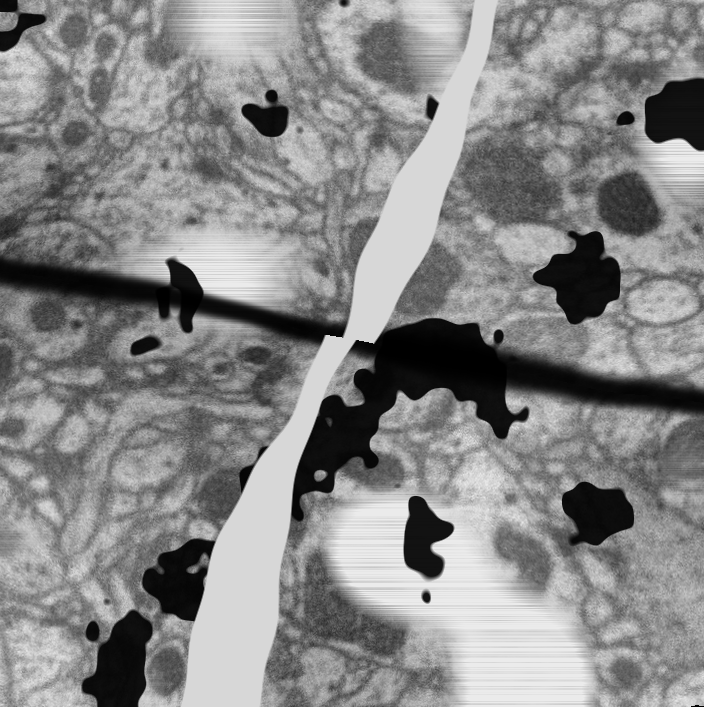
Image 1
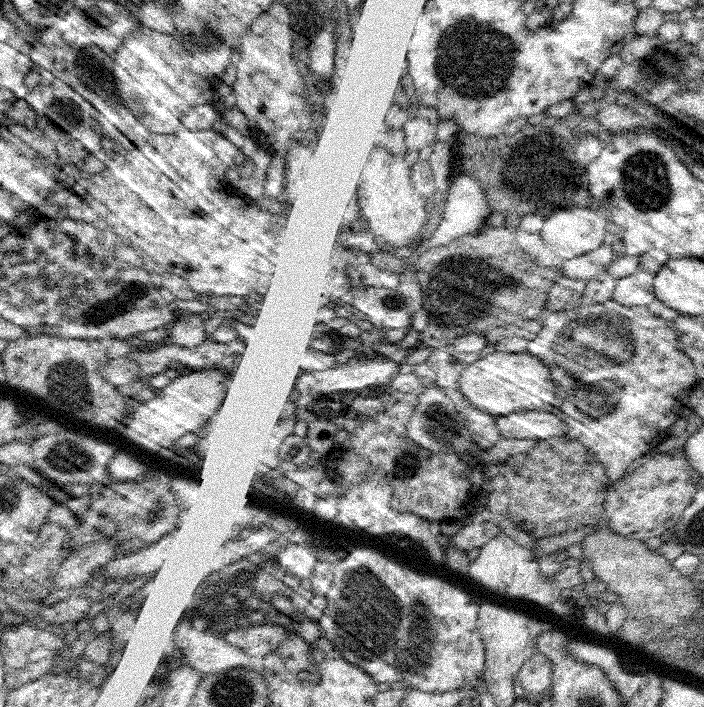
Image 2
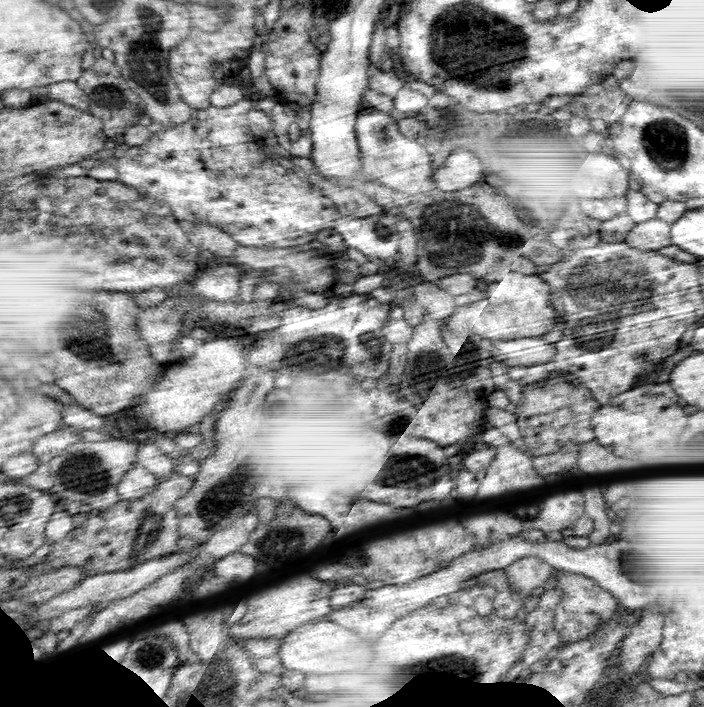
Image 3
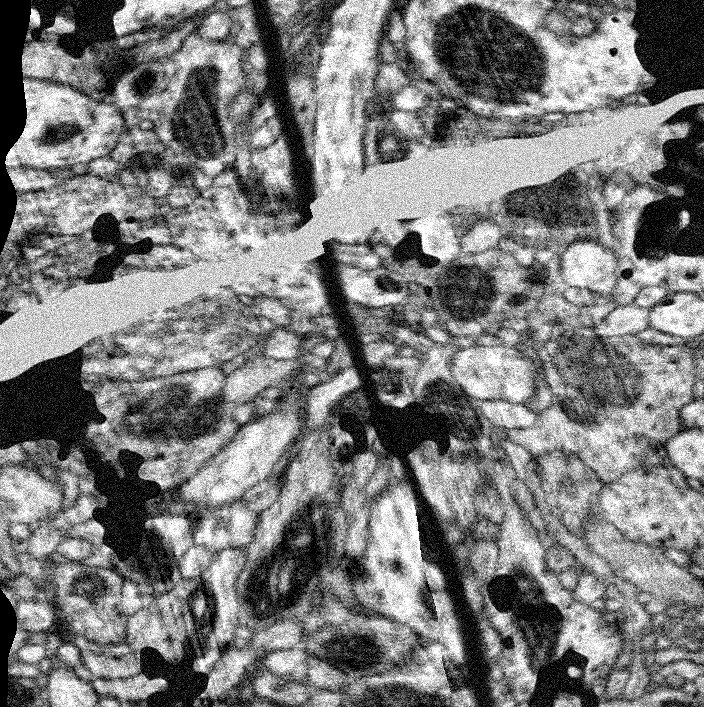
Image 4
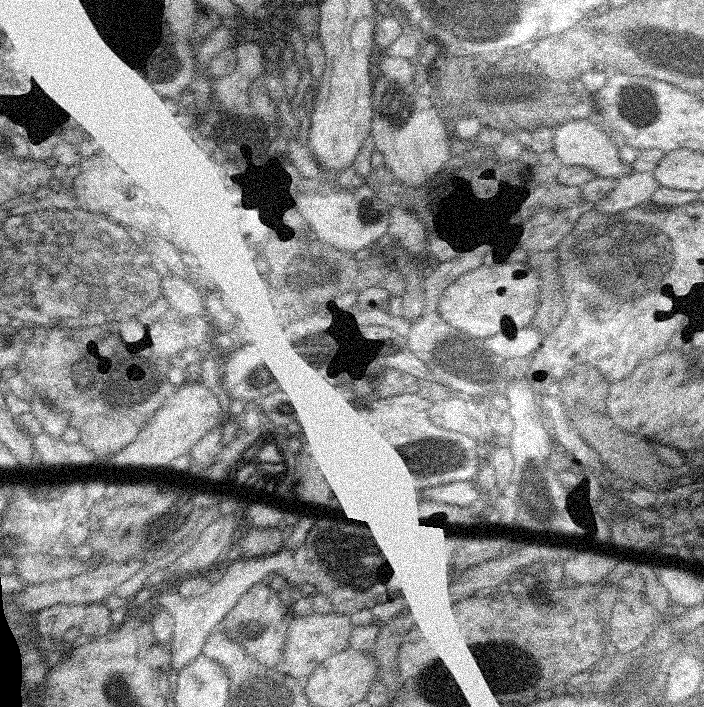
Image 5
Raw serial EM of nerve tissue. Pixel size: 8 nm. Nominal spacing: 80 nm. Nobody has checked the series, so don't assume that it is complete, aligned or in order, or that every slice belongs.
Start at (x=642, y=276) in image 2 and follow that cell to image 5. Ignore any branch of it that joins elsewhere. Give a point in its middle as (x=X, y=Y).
(x=634, y=189)

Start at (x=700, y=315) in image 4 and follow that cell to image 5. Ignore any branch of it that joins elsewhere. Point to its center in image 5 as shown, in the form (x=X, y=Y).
(x=689, y=171)

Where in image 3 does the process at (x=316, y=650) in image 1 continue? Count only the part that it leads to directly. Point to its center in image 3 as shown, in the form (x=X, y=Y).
(x=285, y=598)

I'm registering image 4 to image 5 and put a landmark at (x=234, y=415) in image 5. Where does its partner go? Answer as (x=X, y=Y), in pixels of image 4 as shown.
(x=294, y=458)

